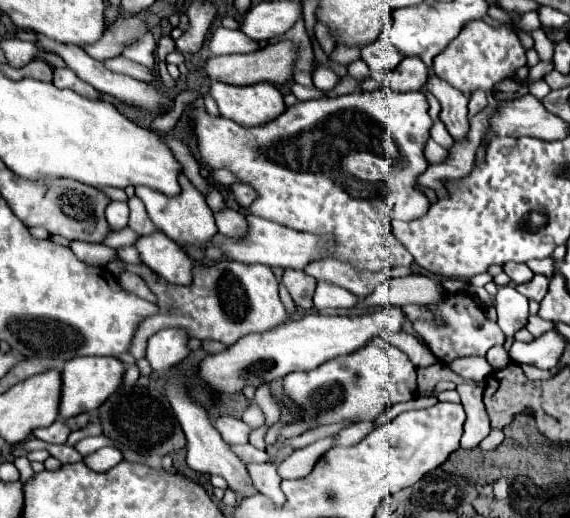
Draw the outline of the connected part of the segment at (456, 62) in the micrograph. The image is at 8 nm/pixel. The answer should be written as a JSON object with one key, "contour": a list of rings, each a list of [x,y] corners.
{"contour":[[[470,20],[468,24],[464,24],[460,34],[442,50],[442,54],[434,58],[434,72],[464,94],[476,88],[492,92],[492,86],[496,82],[512,76],[514,70],[524,64],[526,64],[526,50],[522,48],[520,38],[512,30],[504,26],[492,28],[482,20]]]}

